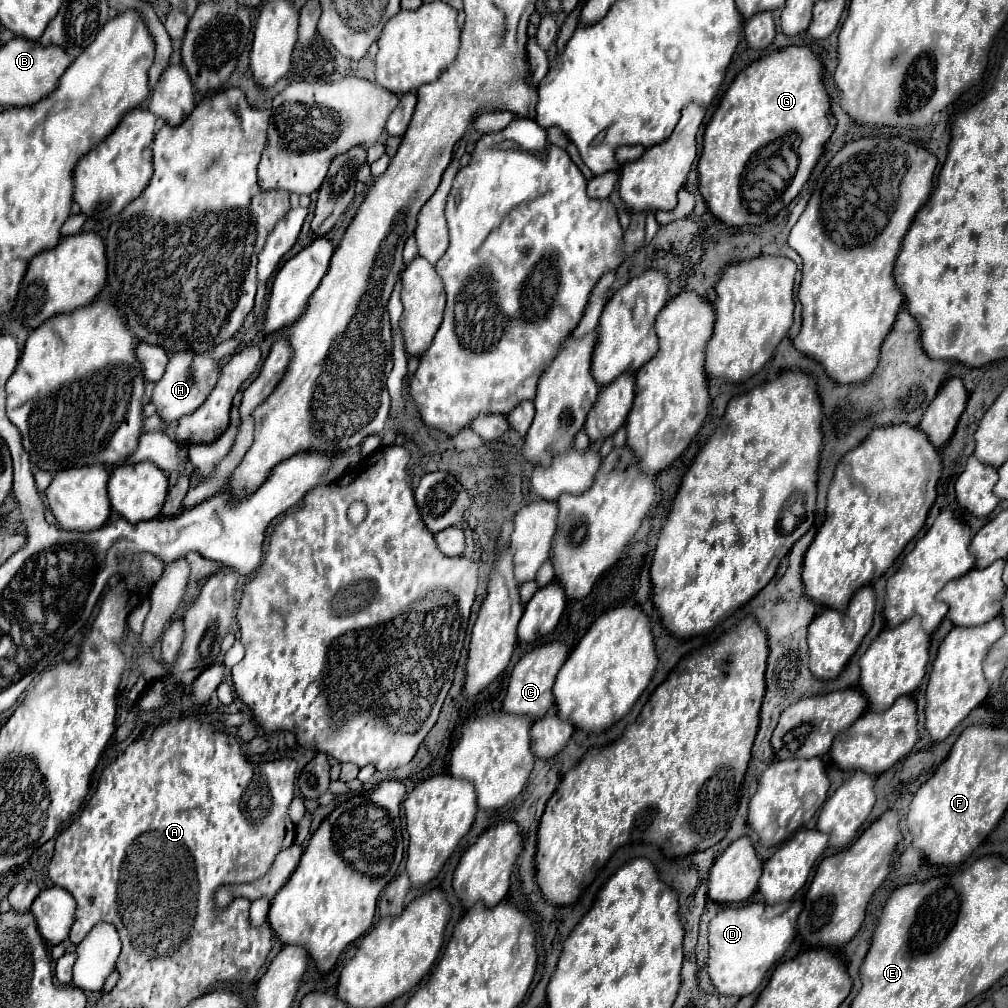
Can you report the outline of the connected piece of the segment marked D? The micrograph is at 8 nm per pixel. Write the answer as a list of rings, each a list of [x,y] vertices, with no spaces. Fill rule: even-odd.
[[[792,901],[790,907],[774,917],[764,919],[764,903],[748,903],[736,909],[724,909],[710,921],[708,975],[712,985],[722,995],[744,997],[754,993],[764,975],[784,957],[796,935],[796,919],[802,911],[802,901]]]

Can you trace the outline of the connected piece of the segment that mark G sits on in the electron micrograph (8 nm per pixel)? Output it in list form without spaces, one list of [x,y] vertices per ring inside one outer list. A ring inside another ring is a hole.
[[[784,47],[754,61],[736,75],[706,125],[698,161],[698,183],[706,205],[732,227],[772,219],[800,193],[832,131],[834,117],[822,83],[822,63],[808,47]],[[790,131],[798,135],[786,135]],[[782,135],[786,139],[780,139]],[[794,171],[796,177],[786,179]]]

